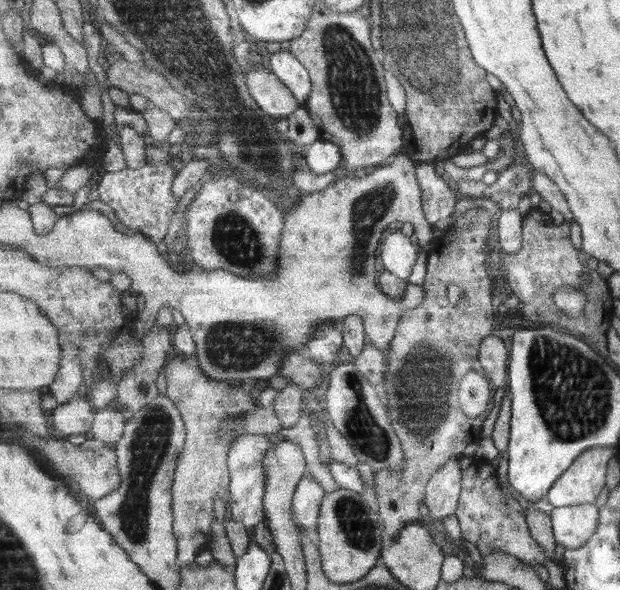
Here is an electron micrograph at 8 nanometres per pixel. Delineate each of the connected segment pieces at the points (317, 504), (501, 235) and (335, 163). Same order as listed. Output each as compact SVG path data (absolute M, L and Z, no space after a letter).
M306 473L298 482L294 494L292 506L294 520L300 528L304 528L315 538L317 537L318 520L325 494L327 492L323 490L323 486L316 482L309 473Z
M505 210L498 219L498 240L501 254L515 254L523 246L524 217L517 210Z
M317 139L317 142L307 147L304 164L315 174L329 174L337 170L341 160L344 158L336 144Z

